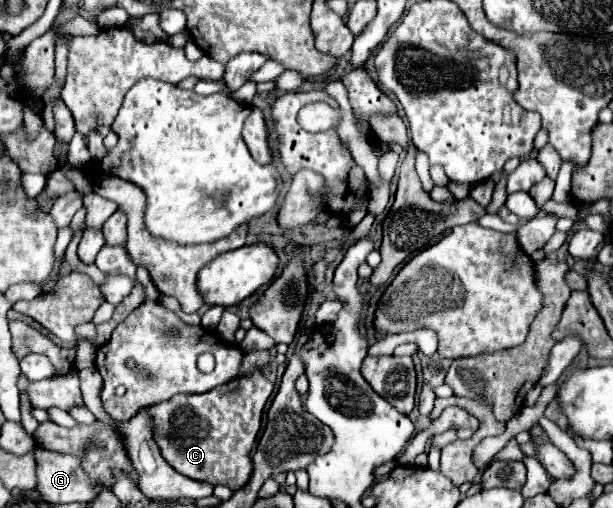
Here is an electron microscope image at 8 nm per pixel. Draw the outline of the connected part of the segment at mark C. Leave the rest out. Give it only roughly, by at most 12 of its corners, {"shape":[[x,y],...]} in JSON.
{"shape":[[256,372],[154,404],[180,474],[250,480],[274,386]]}

